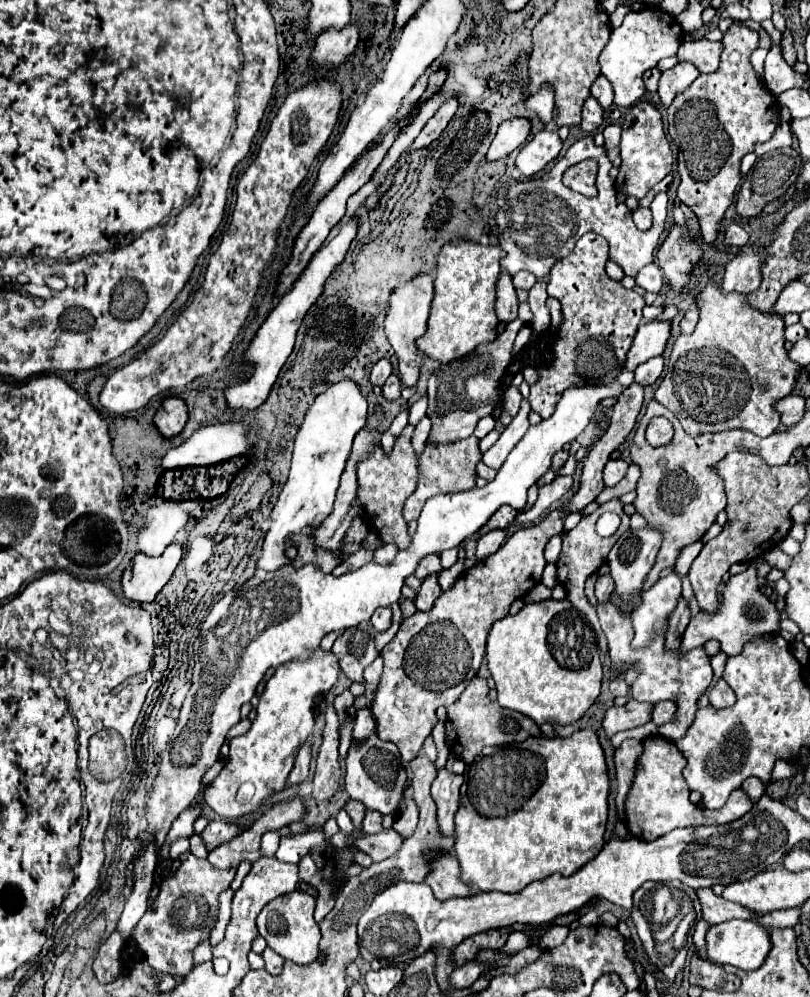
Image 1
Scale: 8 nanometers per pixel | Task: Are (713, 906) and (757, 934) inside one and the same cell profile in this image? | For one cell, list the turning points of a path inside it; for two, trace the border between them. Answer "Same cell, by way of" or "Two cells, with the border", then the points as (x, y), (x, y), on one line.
Two cells, with the border (711, 926), (725, 924), (727, 921), (732, 921), (733, 919), (742, 919), (743, 921), (756, 921)

